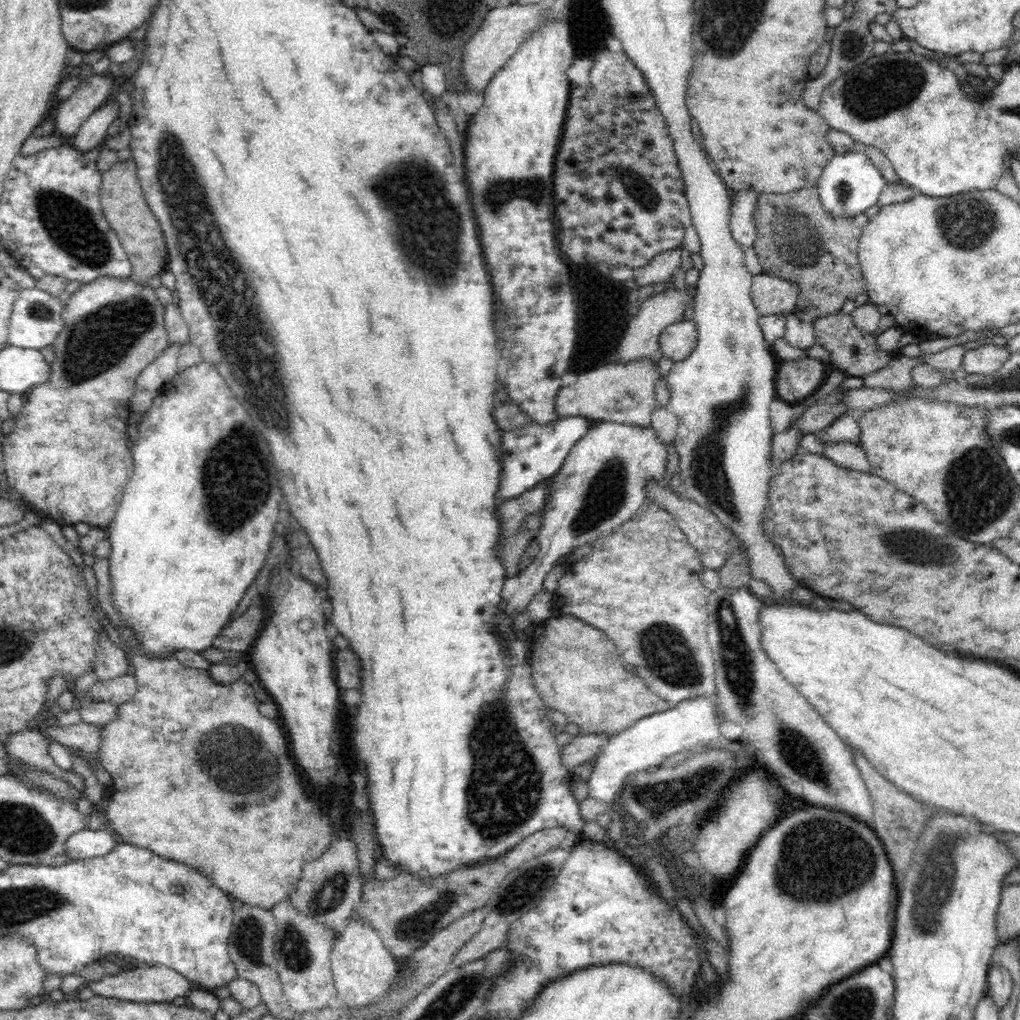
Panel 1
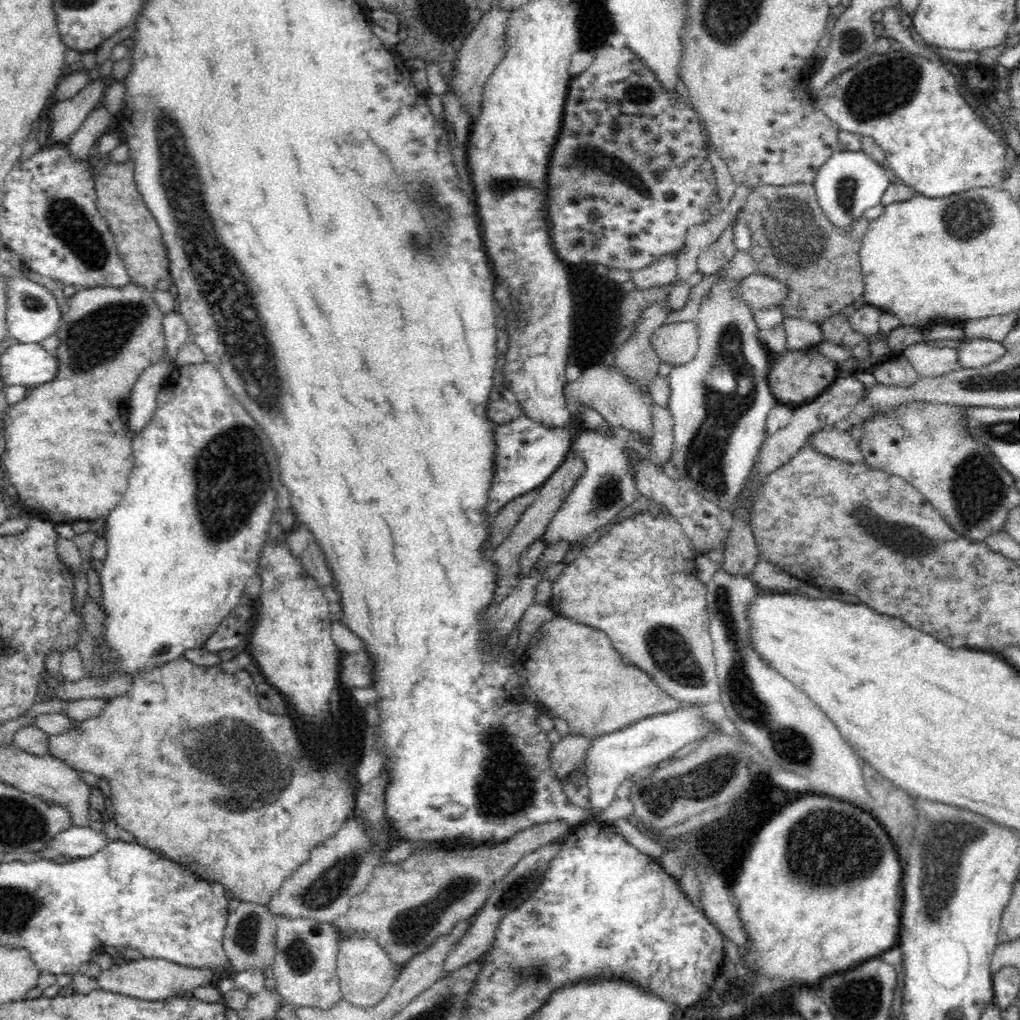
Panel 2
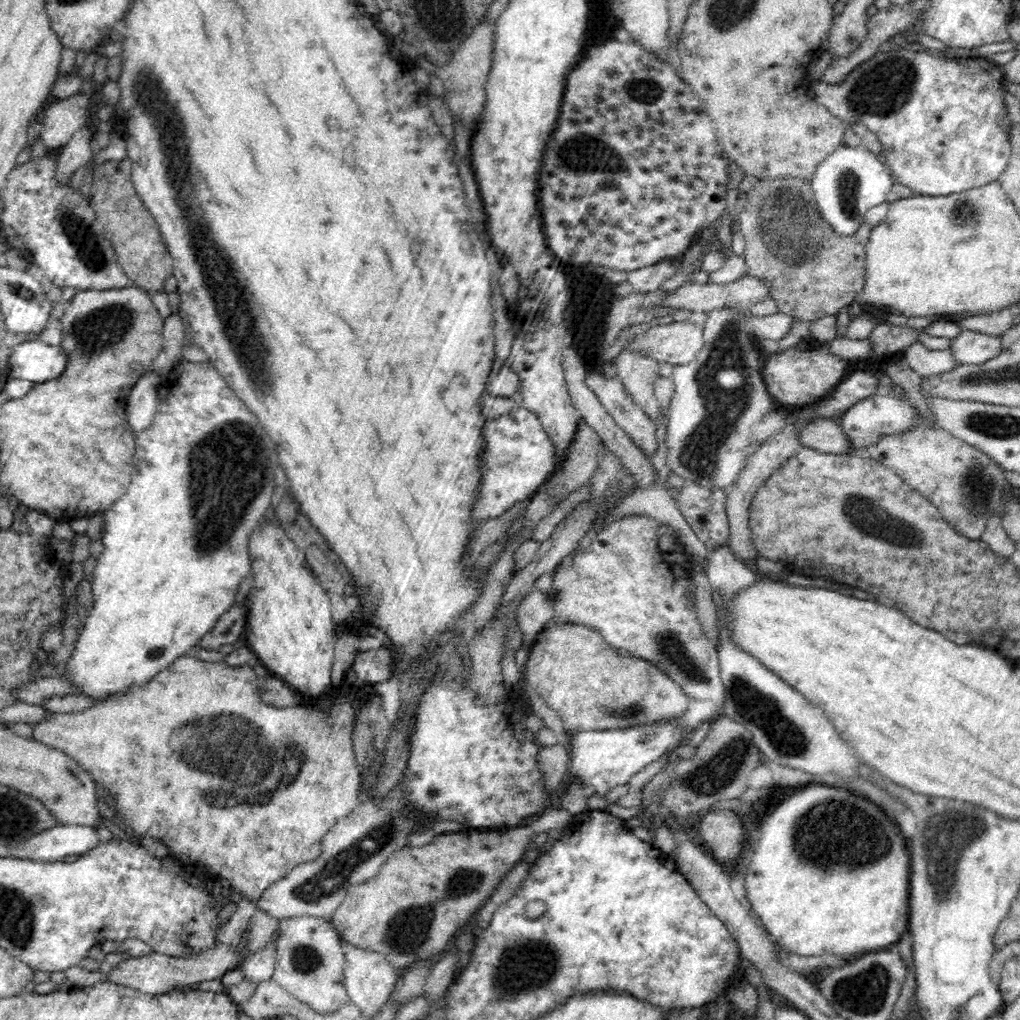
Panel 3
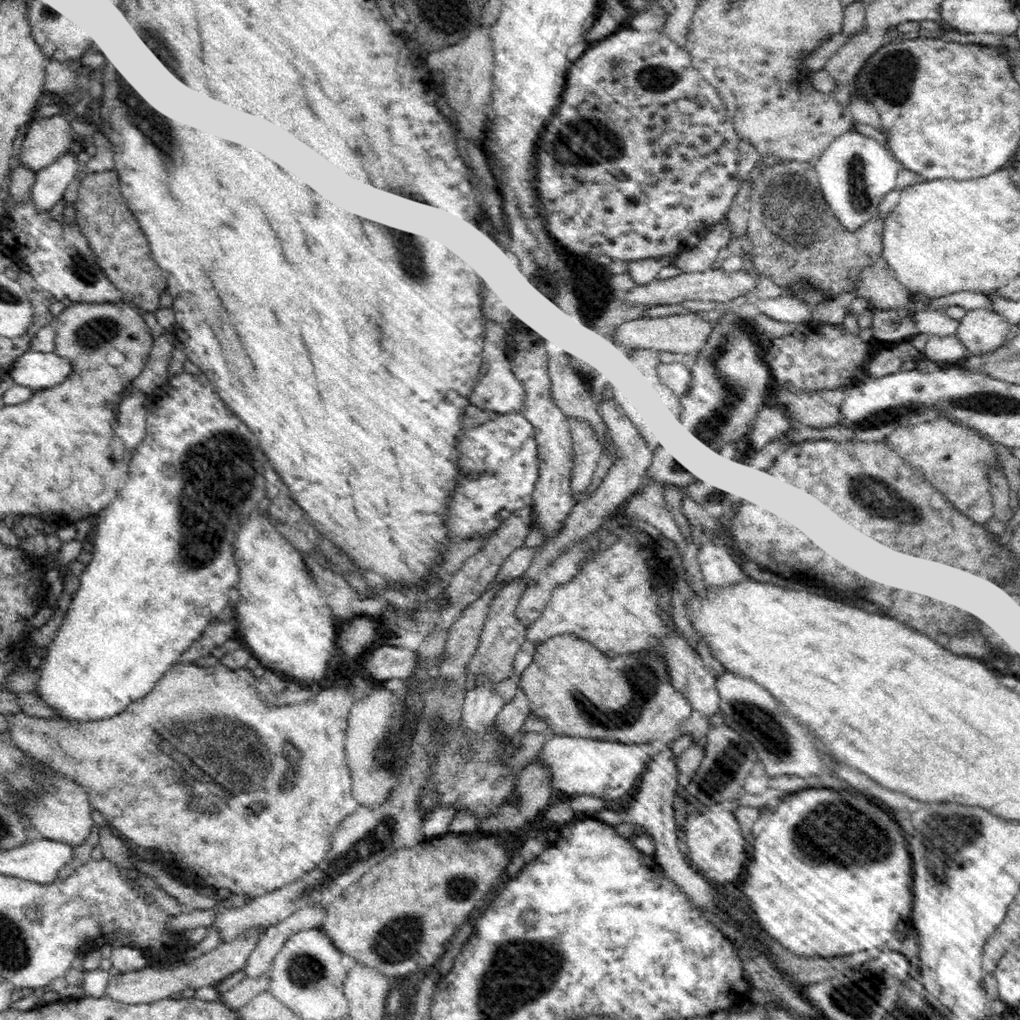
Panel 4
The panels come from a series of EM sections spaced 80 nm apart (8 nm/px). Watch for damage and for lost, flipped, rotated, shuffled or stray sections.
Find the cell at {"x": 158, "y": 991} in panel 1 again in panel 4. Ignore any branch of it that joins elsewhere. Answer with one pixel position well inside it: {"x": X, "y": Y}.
{"x": 143, "y": 988}

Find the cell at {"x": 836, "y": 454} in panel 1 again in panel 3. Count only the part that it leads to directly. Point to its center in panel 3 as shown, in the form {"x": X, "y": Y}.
{"x": 825, "y": 436}

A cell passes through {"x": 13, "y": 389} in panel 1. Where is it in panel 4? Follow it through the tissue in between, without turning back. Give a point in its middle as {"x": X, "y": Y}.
{"x": 38, "y": 371}

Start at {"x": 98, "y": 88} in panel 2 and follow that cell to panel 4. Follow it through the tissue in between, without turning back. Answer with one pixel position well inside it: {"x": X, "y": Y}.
{"x": 50, "y": 137}

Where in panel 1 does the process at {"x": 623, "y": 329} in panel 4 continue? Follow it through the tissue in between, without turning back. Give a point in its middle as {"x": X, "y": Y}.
{"x": 678, "y": 341}

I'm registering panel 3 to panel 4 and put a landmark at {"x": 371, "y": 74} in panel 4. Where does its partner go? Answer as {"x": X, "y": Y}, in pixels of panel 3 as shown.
{"x": 365, "y": 83}

